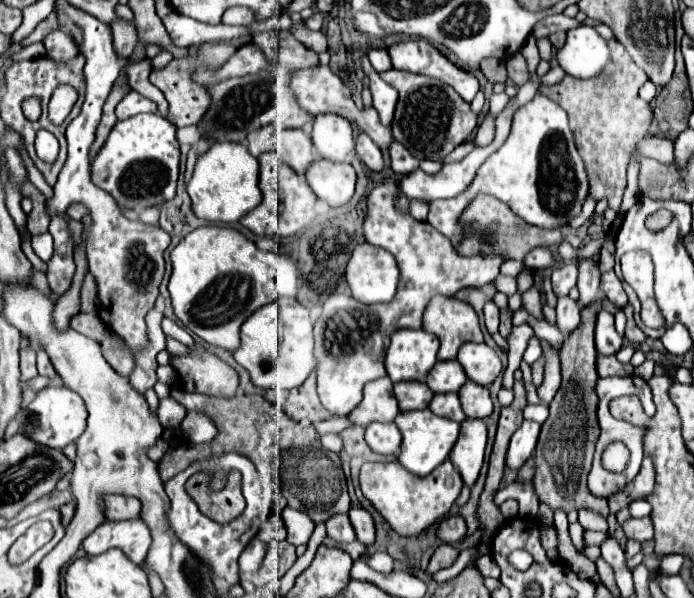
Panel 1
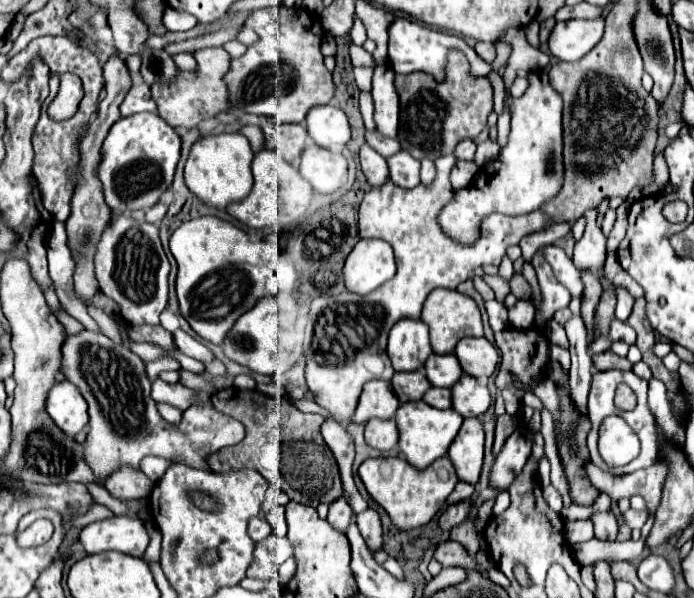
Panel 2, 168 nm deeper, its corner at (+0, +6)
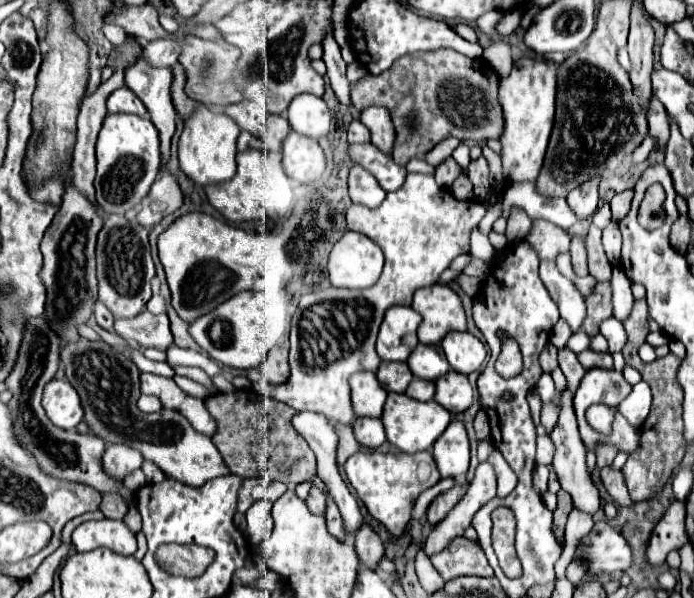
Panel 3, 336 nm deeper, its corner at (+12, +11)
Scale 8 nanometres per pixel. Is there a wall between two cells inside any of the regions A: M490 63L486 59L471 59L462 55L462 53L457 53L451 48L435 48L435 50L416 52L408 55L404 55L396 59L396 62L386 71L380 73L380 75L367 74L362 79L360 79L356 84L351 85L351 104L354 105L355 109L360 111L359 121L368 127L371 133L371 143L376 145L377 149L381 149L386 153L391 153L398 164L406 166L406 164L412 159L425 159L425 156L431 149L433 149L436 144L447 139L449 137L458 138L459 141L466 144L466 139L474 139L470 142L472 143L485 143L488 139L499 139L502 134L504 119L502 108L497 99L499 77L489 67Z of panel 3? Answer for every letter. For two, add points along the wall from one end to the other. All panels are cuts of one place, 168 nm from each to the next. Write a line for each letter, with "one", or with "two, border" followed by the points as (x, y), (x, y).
A: two, border (361, 112), (371, 103), (376, 103), (387, 110), (394, 129), (392, 152)

